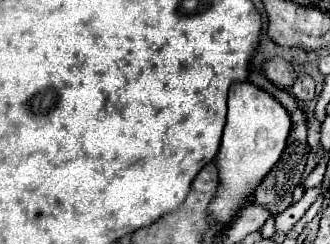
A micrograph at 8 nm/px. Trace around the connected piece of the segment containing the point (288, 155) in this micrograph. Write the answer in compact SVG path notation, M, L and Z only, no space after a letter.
M250 68L250 74L248 74L248 82L260 86L262 90L270 92L284 108L286 112L290 112L290 118L292 118L292 130L290 130L290 140L286 142L286 148L278 160L278 164L274 164L274 168L266 174L266 178L262 180L262 184L256 188L254 192L254 198L256 198L256 204L262 204L266 206L272 216L278 216L282 210L286 210L290 204L292 204L292 190L300 184L300 176L302 176L302 170L306 166L306 158L308 158L308 144L306 144L306 120L304 120L304 112L300 110L300 104L296 102L296 98L292 98L292 94L288 90L282 90L278 88L276 84L272 84L264 74L260 74L256 68Z

